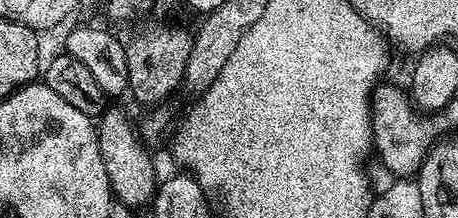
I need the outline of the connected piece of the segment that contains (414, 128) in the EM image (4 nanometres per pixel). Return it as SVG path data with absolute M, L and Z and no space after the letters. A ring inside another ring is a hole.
M378 83L369 98L369 121L373 131L375 156L385 163L385 168L397 178L409 178L421 171L421 163L429 156L429 151L438 143L441 128L433 118L419 115L410 97L400 92L393 84Z

